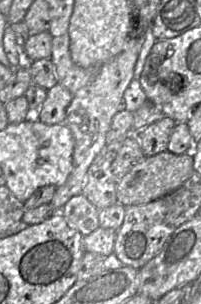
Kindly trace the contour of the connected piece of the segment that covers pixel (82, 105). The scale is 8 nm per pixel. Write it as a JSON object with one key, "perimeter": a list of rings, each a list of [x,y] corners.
{"perimeter":[[[145,31],[137,39],[130,35],[126,47],[98,68],[94,80],[75,93],[67,108],[64,125],[70,129],[74,137],[73,168],[67,181],[56,187],[54,196],[49,203],[54,212],[60,212],[70,198],[82,194],[87,171],[97,154],[107,144],[106,134],[110,128],[112,118],[124,109],[123,95],[134,79],[134,66],[144,40]]]}

